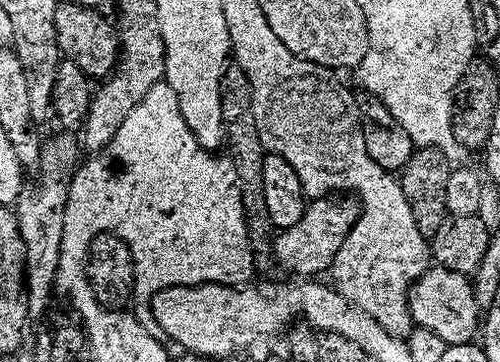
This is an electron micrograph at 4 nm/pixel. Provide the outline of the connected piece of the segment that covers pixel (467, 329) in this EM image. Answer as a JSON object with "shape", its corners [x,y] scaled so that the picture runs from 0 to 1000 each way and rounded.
{"shape":[[[868,740],[846,757],[818,809],[818,851],[820,876],[842,909],[872,917],[880,939],[902,956],[940,945],[960,901],[960,848],[948,823],[942,771],[902,746]]]}

